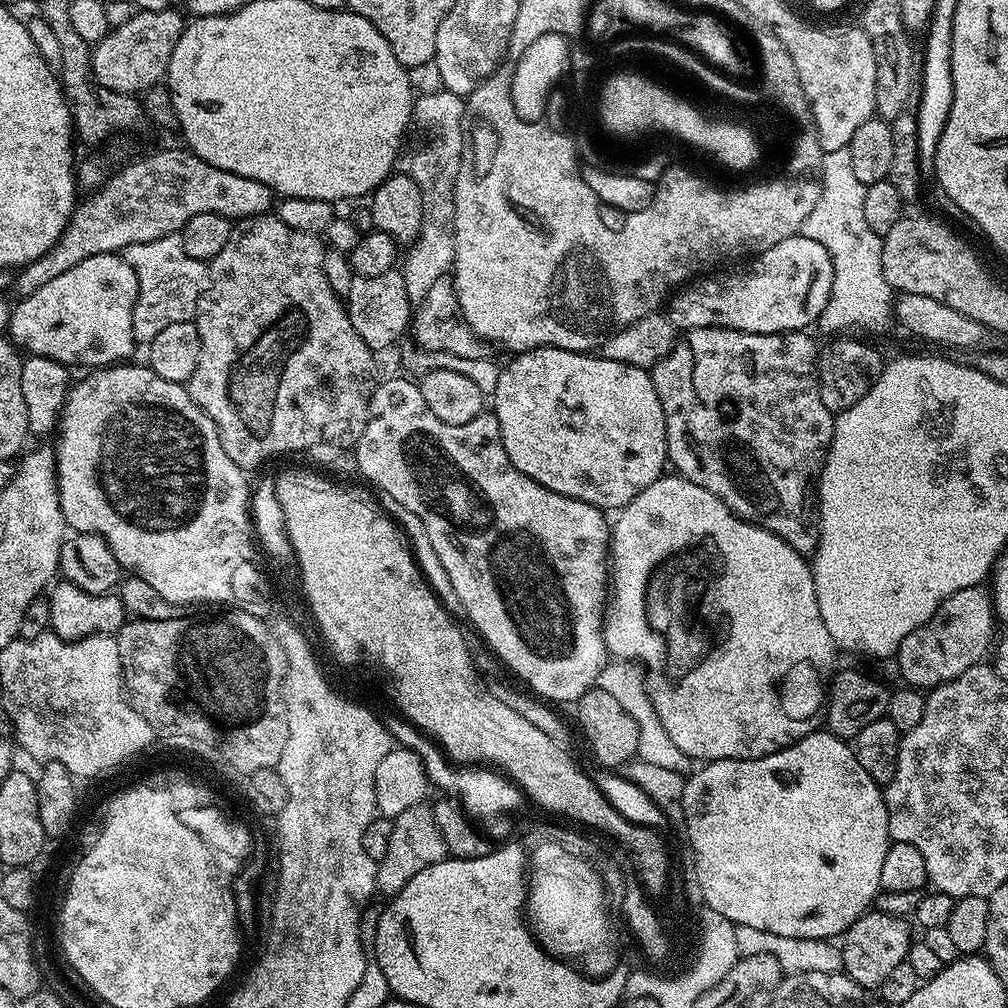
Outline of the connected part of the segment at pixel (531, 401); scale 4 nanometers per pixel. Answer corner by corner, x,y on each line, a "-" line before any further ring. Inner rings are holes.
532,348
529,352
517,352
511,357
512,361
501,367
498,386
494,393
496,409
494,415
500,427
500,437
506,446
506,454
510,462
522,474
534,478
542,486
546,486
551,492
566,494
570,498
578,498
590,506
601,510
619,510
625,508
642,490
650,487
655,480
665,475
668,459
668,443
666,442
666,418
662,414
662,402
658,402
658,394
654,390
654,382
651,375
645,369
635,368
622,362
606,360
596,354
583,352
567,352
565,348

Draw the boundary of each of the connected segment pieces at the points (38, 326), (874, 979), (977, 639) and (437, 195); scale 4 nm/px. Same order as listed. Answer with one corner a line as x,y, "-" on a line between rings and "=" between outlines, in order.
123,255
86,258
74,270
58,274
42,290
17,299
8,318
7,335
25,353
57,360
59,364
89,364
95,370
124,362
134,347
132,315
138,298
138,278
=
869,910
859,916
843,933
840,956
844,959
843,973
865,990
879,989
882,978
887,978
894,966
905,963
908,950
914,943
909,921
903,916
891,916
877,910
=
977,586
950,594
950,598
938,606
929,620
902,638
894,660
900,663
903,683
921,690
931,690
966,674
970,666
981,663
987,652
989,655
994,644
992,631
996,627
998,621
992,611
992,594
987,587
=
437,90
428,92
425,96
417,95
414,100
415,123
429,124
432,127
432,137
421,152
412,156
410,175
422,190
422,210
424,221
420,227
420,235
407,249
408,257
403,257
402,271
406,282
406,294
414,302
426,298
426,290
438,282
453,267
456,259
456,231
453,218
456,216
456,179
460,163
464,157
464,118
466,115
465,97

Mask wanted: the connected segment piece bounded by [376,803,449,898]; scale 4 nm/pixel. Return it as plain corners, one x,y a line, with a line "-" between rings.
427,803
415,804
410,806
410,810
402,810
402,814
398,814
392,820
390,846
386,846
386,854
376,865
376,892
384,895
384,898
397,896
402,886
406,886
406,882
414,878
414,874
426,870
426,866
442,862
448,855
446,842

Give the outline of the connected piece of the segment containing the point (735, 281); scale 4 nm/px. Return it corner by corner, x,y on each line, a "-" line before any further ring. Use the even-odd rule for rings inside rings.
797,234
778,242
778,246
770,246
763,252
755,253
748,262
745,268
740,268
737,272
712,276
709,280
700,278
681,287
666,304
666,315
671,324
678,330
733,328
750,334
783,334
808,330
817,323
826,310
832,289
832,263
822,242
814,242
814,238

